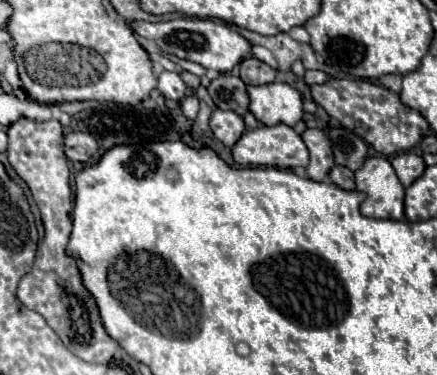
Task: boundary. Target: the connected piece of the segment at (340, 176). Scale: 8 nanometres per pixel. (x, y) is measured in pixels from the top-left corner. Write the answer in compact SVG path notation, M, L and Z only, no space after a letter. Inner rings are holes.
M334 165L334 169L330 171L330 179L332 183L336 183L338 187L350 191L350 189L356 189L354 187L354 171L342 167L342 165Z

